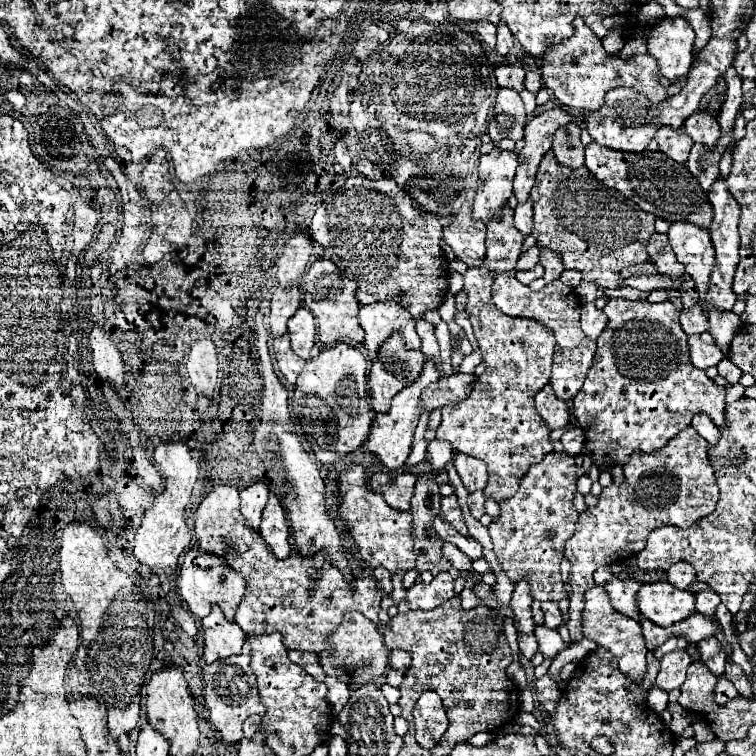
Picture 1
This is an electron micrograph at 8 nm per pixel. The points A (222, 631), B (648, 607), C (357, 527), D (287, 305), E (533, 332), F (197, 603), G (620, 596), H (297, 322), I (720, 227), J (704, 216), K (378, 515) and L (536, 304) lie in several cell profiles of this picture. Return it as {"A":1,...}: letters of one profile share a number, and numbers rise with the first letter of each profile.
{"A":1,"B":2,"C":3,"D":4,"E":5,"F":6,"G":7,"H":8,"I":9,"J":10,"K":3,"L":11}

